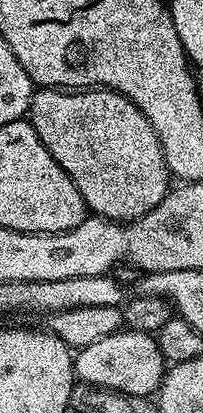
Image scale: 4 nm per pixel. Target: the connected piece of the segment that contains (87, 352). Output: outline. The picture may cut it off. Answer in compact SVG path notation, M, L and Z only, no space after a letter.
M118 330L110 337L102 337L102 341L94 341L94 345L79 348L74 355L74 375L79 382L109 387L129 397L148 397L159 392L165 374L166 361L155 338L137 331Z

